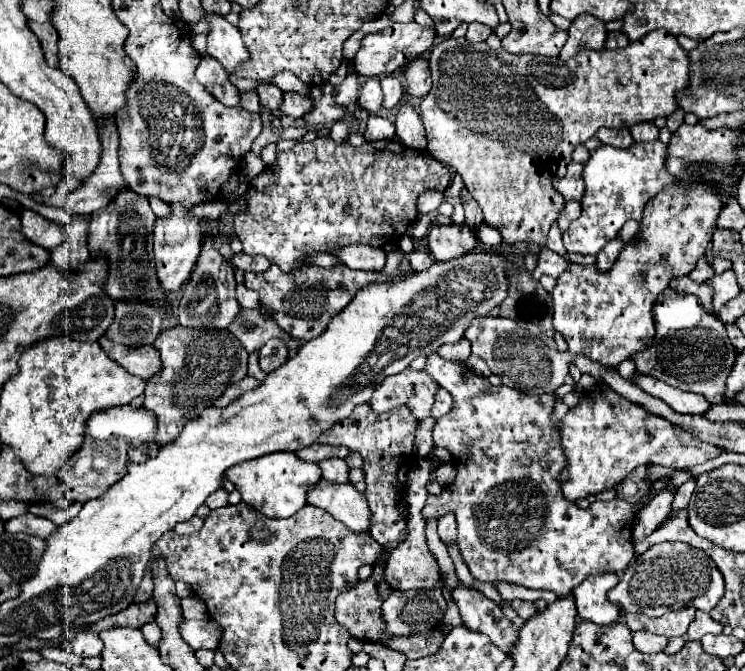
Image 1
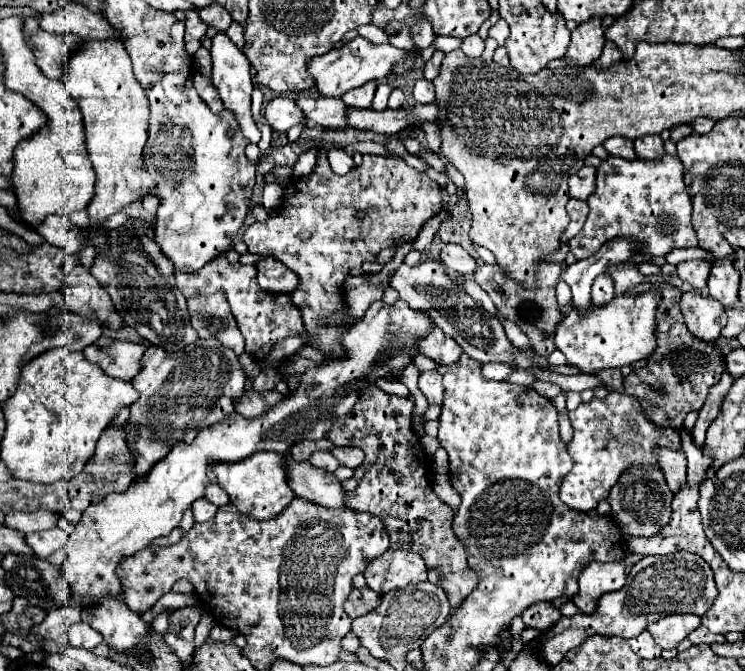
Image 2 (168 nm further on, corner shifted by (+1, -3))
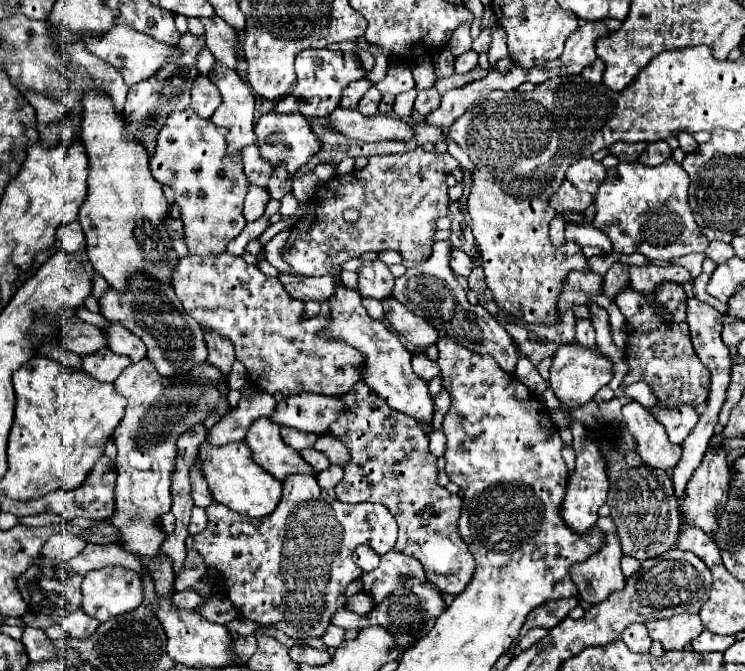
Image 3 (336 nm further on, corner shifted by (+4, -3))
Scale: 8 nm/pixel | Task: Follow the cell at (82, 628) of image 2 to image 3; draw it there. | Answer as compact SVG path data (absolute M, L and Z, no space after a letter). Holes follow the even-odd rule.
M78 609L78 611L74 611L74 613L68 613L64 619L62 619L62 623L60 623L64 629L66 629L66 633L70 635L70 637L74 637L74 639L88 639L88 637L92 637L94 635L94 631L98 629L98 621L94 619L94 617L88 617L82 609Z

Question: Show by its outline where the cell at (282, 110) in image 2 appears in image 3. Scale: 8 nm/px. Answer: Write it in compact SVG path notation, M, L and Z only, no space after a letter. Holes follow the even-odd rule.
M270 111L256 121L256 135L258 135L256 145L260 149L260 155L264 159L268 159L274 167L284 163L290 173L294 173L300 165L304 165L308 161L310 155L314 155L320 149L320 141L312 135L308 119L302 117L300 113L284 115L278 111Z

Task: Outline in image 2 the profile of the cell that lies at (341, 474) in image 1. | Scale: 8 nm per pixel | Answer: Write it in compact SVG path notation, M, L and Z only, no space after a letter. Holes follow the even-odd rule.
M315 451L315 453L309 457L309 461L311 461L311 465L321 467L321 469L325 469L325 471L329 471L329 473L333 473L333 471L339 467L339 461L337 461L329 451Z

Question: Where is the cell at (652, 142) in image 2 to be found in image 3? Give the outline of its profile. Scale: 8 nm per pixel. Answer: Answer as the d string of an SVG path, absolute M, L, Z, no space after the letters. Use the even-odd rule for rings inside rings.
M656 141L656 143L652 143L652 145L648 145L646 149L644 149L644 153L640 155L640 163L642 165L660 165L662 161L666 161L668 157L672 155L672 149L668 147L668 143L666 141Z

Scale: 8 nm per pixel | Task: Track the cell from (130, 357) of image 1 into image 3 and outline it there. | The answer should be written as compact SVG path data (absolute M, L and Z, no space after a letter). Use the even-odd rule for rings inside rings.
M108 347L98 349L92 355L82 355L82 369L104 383L114 383L124 367L130 365L130 357L116 355Z

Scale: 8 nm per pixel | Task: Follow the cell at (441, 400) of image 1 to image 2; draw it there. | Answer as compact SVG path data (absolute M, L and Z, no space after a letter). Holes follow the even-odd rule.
M423 371L419 375L419 389L427 397L429 403L443 403L443 385L441 385L441 375L437 371Z

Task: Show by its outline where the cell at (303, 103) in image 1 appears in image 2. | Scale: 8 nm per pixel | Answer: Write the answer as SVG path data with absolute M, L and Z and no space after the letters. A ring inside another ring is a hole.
M303 97L297 101L305 117L327 129L345 129L347 127L347 107L341 99L313 99Z

